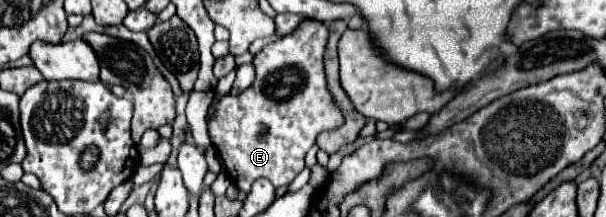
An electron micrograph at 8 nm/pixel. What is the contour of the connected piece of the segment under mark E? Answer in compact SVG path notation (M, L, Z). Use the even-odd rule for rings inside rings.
M303 20L289 36L267 44L261 52L253 56L255 80L253 84L233 96L227 94L219 100L215 108L215 118L209 122L211 142L221 158L221 164L231 178L231 182L241 190L249 192L257 178L267 178L275 188L287 186L305 168L305 154L315 144L315 138L323 130L333 130L343 124L343 116L333 104L333 98L325 84L323 72L323 52L327 44L327 26L317 20Z

